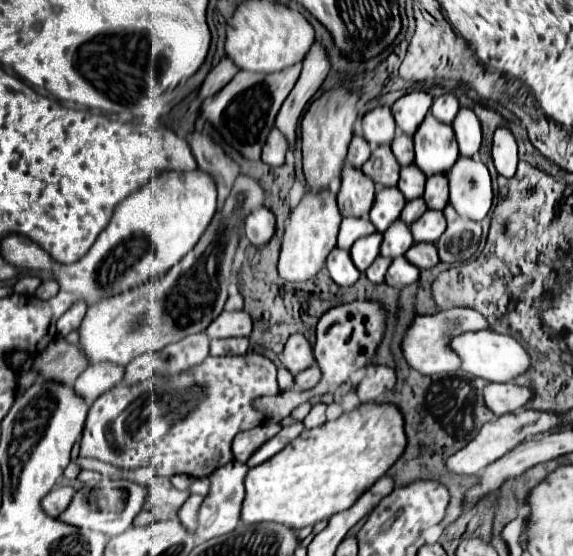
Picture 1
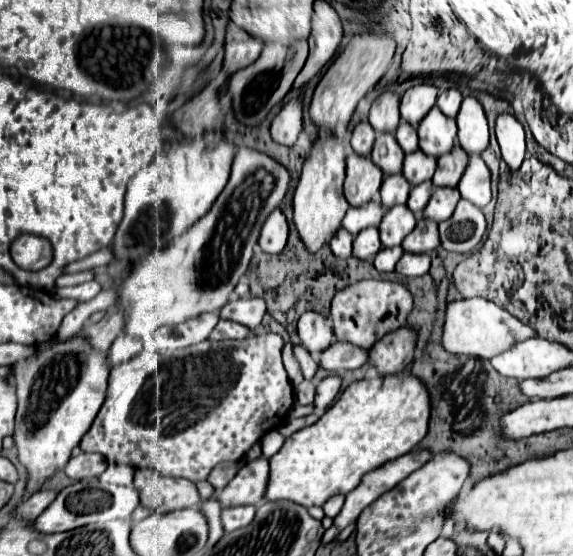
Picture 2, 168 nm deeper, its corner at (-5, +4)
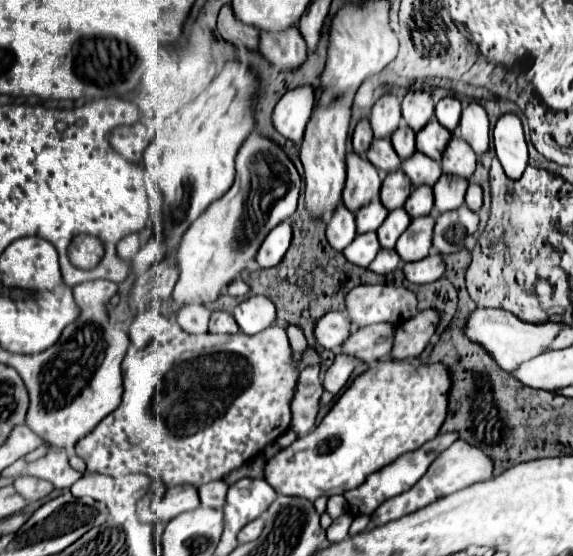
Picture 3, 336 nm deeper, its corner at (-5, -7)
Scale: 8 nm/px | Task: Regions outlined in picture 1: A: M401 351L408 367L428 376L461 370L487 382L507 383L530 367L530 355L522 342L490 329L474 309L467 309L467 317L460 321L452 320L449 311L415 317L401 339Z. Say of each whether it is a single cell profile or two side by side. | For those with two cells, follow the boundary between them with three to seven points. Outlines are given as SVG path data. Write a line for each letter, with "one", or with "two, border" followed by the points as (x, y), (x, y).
A: two, border (488, 328), (461, 332), (449, 342), (449, 347), (460, 361), (460, 369)

